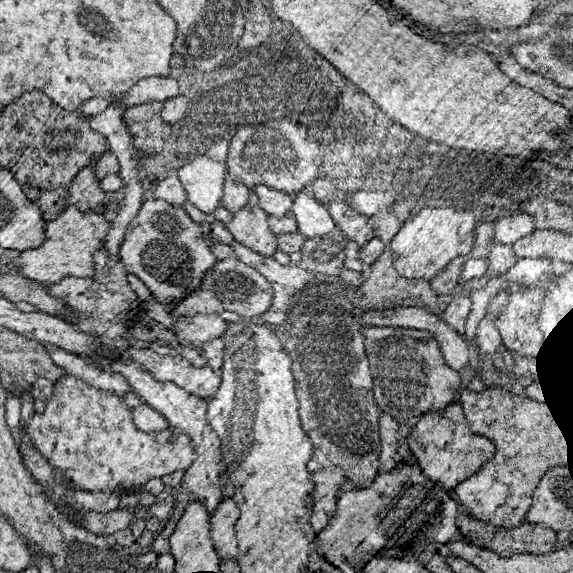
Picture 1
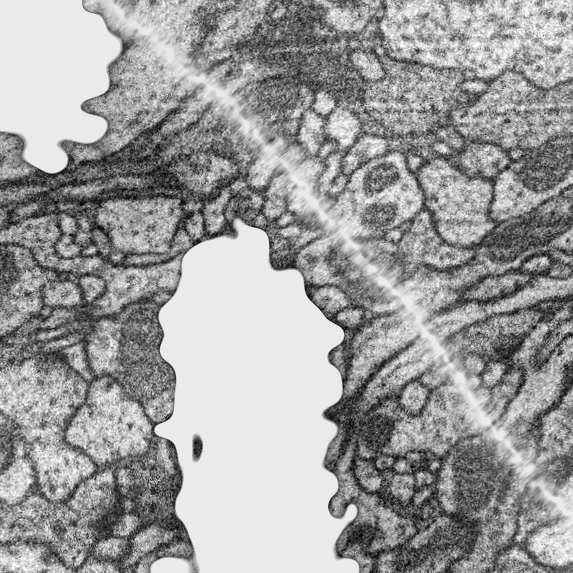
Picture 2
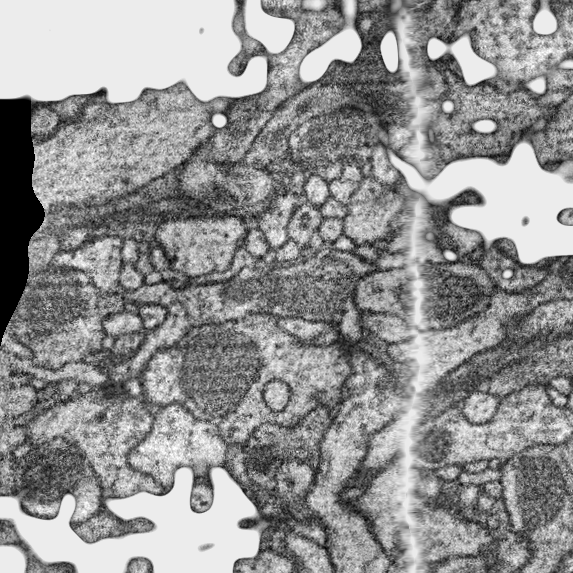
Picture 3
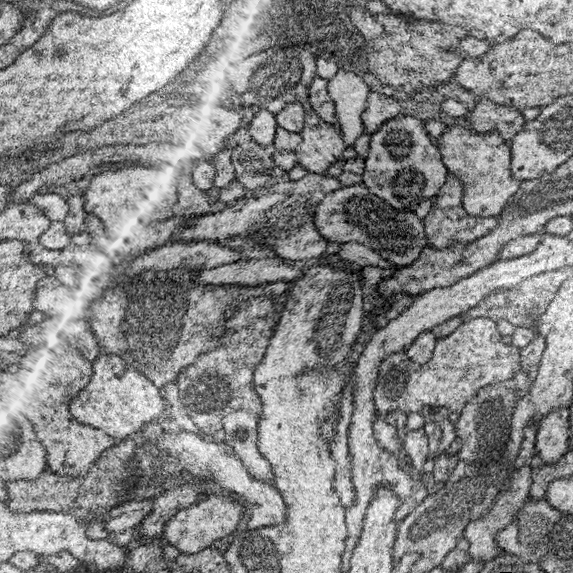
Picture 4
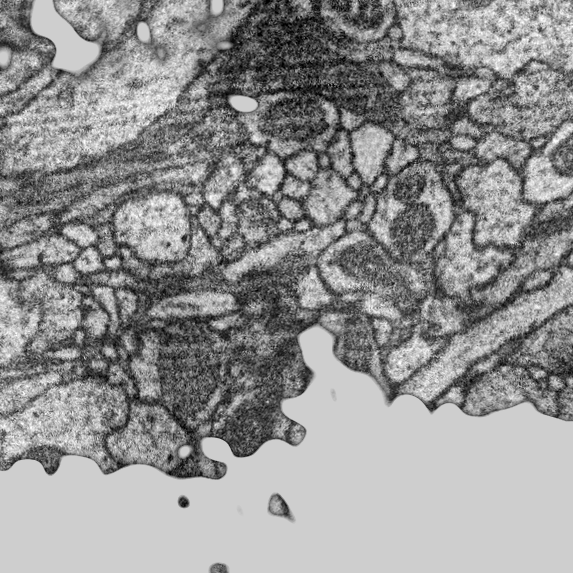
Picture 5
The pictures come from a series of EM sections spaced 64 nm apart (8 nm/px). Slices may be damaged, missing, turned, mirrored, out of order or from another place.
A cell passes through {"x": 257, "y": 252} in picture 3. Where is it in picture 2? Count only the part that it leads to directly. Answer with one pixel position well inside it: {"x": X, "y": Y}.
{"x": 194, "y": 225}

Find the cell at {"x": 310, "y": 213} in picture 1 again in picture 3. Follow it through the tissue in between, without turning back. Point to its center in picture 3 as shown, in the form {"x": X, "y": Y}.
{"x": 316, "y": 192}

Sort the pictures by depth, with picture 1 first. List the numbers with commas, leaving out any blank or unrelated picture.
1, 5, 4, 2, 3

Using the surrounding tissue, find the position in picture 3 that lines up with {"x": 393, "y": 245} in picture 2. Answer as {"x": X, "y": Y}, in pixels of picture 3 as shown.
{"x": 465, "y": 272}

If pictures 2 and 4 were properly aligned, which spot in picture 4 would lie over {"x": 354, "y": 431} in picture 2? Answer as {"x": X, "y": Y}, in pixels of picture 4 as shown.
{"x": 365, "y": 384}

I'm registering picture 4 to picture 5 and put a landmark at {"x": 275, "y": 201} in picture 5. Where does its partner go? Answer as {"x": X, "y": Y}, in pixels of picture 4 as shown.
{"x": 270, "y": 154}

